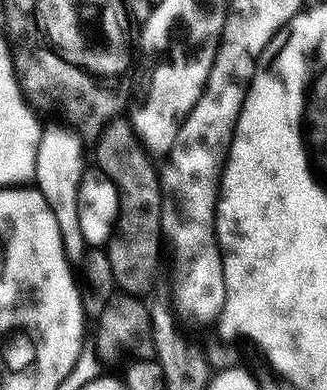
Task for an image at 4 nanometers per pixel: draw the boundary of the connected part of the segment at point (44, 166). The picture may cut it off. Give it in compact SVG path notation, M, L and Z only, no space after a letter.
M47 125L42 131L40 144L36 148L36 172L33 185L42 193L44 200L48 200L48 208L52 208L52 216L56 216L56 224L60 224L60 240L64 240L64 252L70 257L71 263L78 264L81 263L82 255L88 249L84 232L80 232L79 211L80 180L88 169L88 146L73 126L61 125Z

